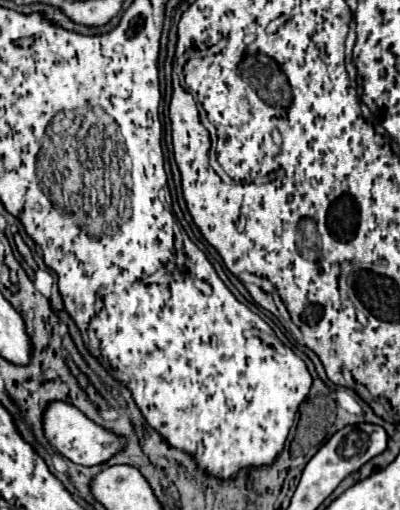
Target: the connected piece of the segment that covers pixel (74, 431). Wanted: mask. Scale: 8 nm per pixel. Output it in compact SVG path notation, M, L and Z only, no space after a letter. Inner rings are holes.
M52 403L46 409L44 433L62 457L70 459L76 465L84 465L84 467L102 465L106 461L110 461L114 455L118 455L120 451L124 451L124 447L126 447L126 439L122 435L116 435L116 433L96 425L84 413L80 413L76 407L68 405L68 403Z

